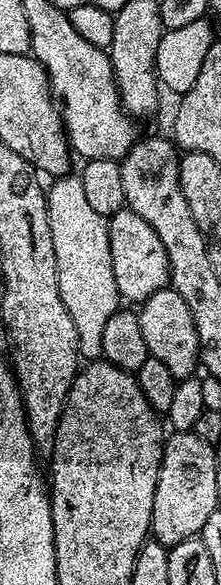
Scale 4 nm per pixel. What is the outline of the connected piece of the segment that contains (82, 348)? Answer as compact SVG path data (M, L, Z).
M81 175L59 176L51 184L54 185L49 185L46 205L48 206L48 226L52 230L52 246L56 246L60 298L64 298L64 306L68 306L68 314L72 314L72 322L76 326L79 357L83 361L93 362L102 356L104 325L120 307L116 274L112 274L112 246L108 246L108 220L107 217L96 214L96 209L88 203Z

